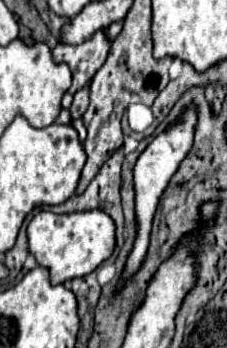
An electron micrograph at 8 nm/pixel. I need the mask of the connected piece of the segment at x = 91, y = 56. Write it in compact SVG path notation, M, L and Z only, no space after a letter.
M107 28L103 32L95 32L89 40L73 46L73 44L57 44L53 48L53 60L69 64L73 72L73 84L69 88L71 94L81 90L95 72L103 66L107 60L107 52L111 48L111 40L107 38Z

